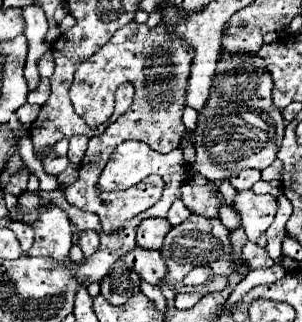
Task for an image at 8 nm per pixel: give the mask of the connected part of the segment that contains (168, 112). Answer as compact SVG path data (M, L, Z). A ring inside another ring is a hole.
M130 21L128 25L120 27L106 45L102 45L92 57L90 65L86 69L102 69L102 73L94 73L94 77L118 77L122 81L134 83L134 103L132 107L116 121L112 123L102 135L92 137L88 143L88 151L80 163L80 177L76 183L58 189L64 193L66 201L70 205L96 213L102 221L102 229L108 233L110 229L122 225L124 221L130 221L138 213L150 209L156 205L162 197L162 193L108 193L98 189L98 179L102 169L106 167L106 161L110 159L112 151L128 141L142 141L148 143L150 149L158 153L170 153L176 149L186 133L186 127L182 123L182 109L186 107L186 83L190 77L190 65L194 59L194 49L186 45L182 39L174 35L166 23L158 23L154 29L150 29L146 23ZM94 61L102 61L102 65L94 65Z

